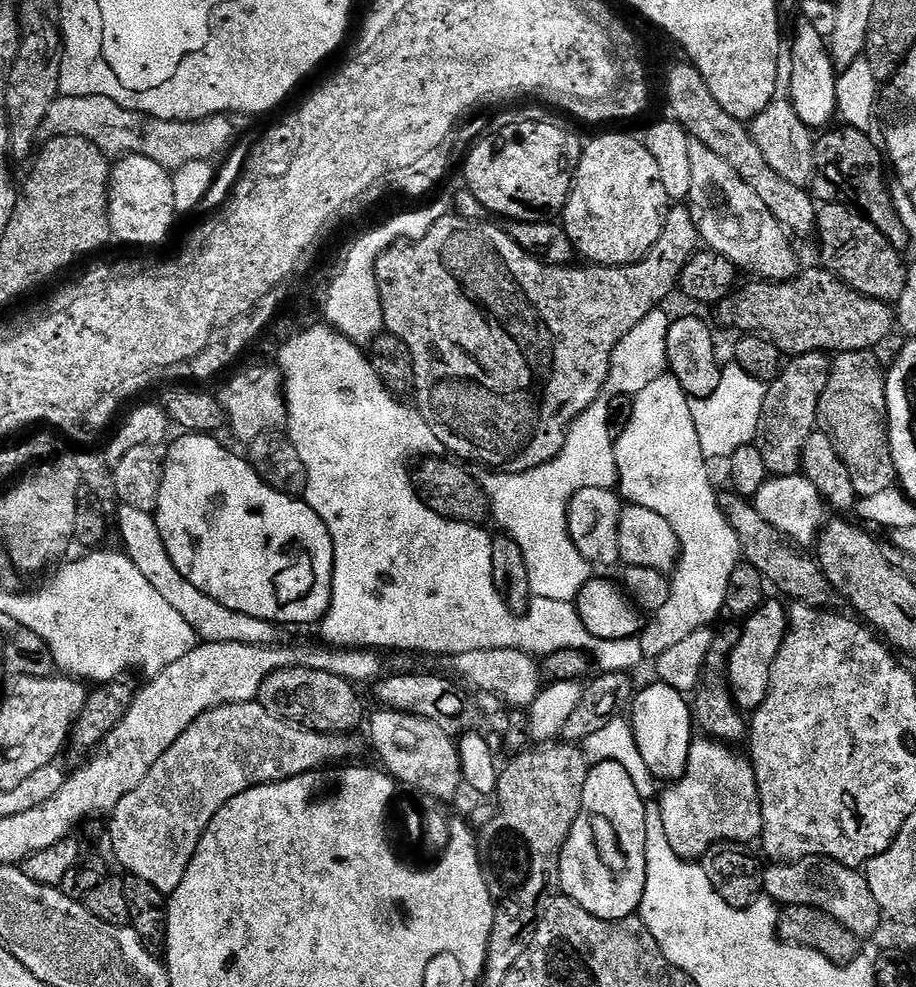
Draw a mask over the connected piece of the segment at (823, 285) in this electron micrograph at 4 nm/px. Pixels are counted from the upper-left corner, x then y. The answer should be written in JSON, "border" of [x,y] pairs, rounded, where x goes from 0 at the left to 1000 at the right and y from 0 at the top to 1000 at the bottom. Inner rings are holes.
{"border":[[[890,270],[883,276],[874,275],[866,284],[830,284],[829,286],[821,286],[825,288],[817,288],[812,292],[812,296],[805,295],[802,298],[795,301],[794,304],[787,304],[784,309],[786,315],[786,324],[795,332],[805,332],[805,337],[808,338],[829,338],[837,340],[850,351],[853,358],[859,359],[861,362],[874,361],[876,359],[884,359],[885,357],[902,357],[905,359],[916,359],[919,357],[947,357],[949,355],[956,355],[956,352],[973,338],[974,332],[976,336],[976,316],[966,305],[955,304],[949,300],[942,300],[939,296],[934,296],[927,288],[920,286],[912,280],[909,276],[904,275],[898,270]]]}

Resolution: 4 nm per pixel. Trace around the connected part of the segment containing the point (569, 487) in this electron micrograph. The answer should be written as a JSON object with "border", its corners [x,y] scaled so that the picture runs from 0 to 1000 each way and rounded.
{"border":[[[725,314],[710,317],[675,351],[668,360],[668,370],[658,403],[651,405],[633,420],[620,435],[620,443],[614,456],[604,466],[578,478],[547,478],[524,472],[517,481],[526,496],[533,502],[535,523],[547,531],[549,538],[559,544],[574,565],[579,578],[579,598],[586,609],[599,608],[604,613],[619,608],[628,609],[634,598],[647,587],[648,575],[632,560],[623,547],[620,536],[620,515],[623,507],[636,494],[657,493],[671,495],[672,452],[670,437],[664,425],[668,417],[663,405],[678,397],[684,403],[692,403],[710,387],[726,380],[729,371],[727,338],[731,320]]]}

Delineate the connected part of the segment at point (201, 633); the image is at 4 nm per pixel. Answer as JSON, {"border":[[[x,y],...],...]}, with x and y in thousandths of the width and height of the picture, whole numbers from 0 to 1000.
{"border":[[[132,514],[131,518],[131,539],[135,542],[134,556],[138,562],[155,578],[159,590],[207,630],[207,634],[213,638],[215,645],[219,649],[229,652],[241,652],[242,650],[260,650],[261,652],[272,652],[273,655],[298,656],[302,651],[302,633],[286,626],[273,626],[273,622],[260,622],[260,618],[251,618],[242,614],[242,610],[234,610],[229,602],[221,602],[216,594],[203,590],[199,582],[194,582],[194,573],[186,569],[186,561],[181,561],[181,549],[177,549],[177,541],[170,532],[170,525],[167,520],[159,517],[146,517],[145,515]]]}

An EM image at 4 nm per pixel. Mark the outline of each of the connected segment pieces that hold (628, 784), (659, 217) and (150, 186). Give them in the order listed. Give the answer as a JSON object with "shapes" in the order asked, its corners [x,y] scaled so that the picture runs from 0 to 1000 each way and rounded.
{"shapes":[[[[657,770],[647,773],[642,780],[642,787],[640,788],[640,796],[635,800],[635,817],[631,829],[627,833],[627,837],[620,846],[618,857],[611,866],[611,887],[609,889],[609,896],[612,896],[615,907],[621,908],[627,914],[631,914],[631,918],[635,918],[635,922],[644,922],[644,926],[648,926],[658,932],[682,932],[686,928],[695,927],[699,923],[699,915],[703,909],[705,902],[705,886],[707,878],[705,877],[705,829],[709,825],[709,820],[703,819],[705,815],[704,807],[700,806],[697,799],[694,799],[694,789],[690,787],[683,780],[683,776],[679,776],[675,772],[666,772],[665,770]]],[[[664,134],[636,147],[614,226],[626,252],[651,270],[693,267],[718,245],[731,204],[702,141]]],[[[133,158],[122,170],[122,182],[118,186],[118,216],[122,238],[135,247],[175,247],[188,235],[194,216],[190,209],[190,184],[188,174],[172,168],[166,160],[158,158]]]]}

